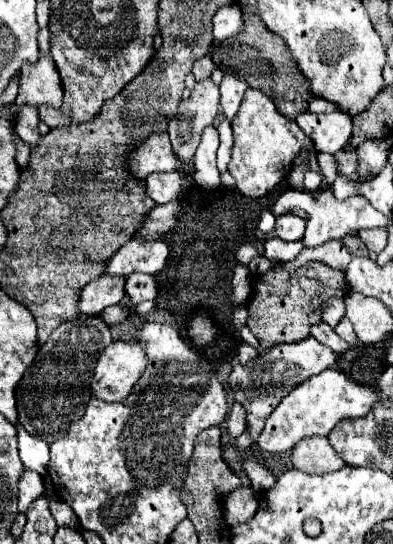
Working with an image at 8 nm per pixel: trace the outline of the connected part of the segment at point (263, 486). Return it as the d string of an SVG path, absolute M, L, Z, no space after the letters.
M246 458L242 462L242 466L244 466L248 478L252 480L252 488L256 492L264 492L264 490L272 488L272 484L276 484L276 478L266 468L262 468L258 462L254 462L252 458Z

